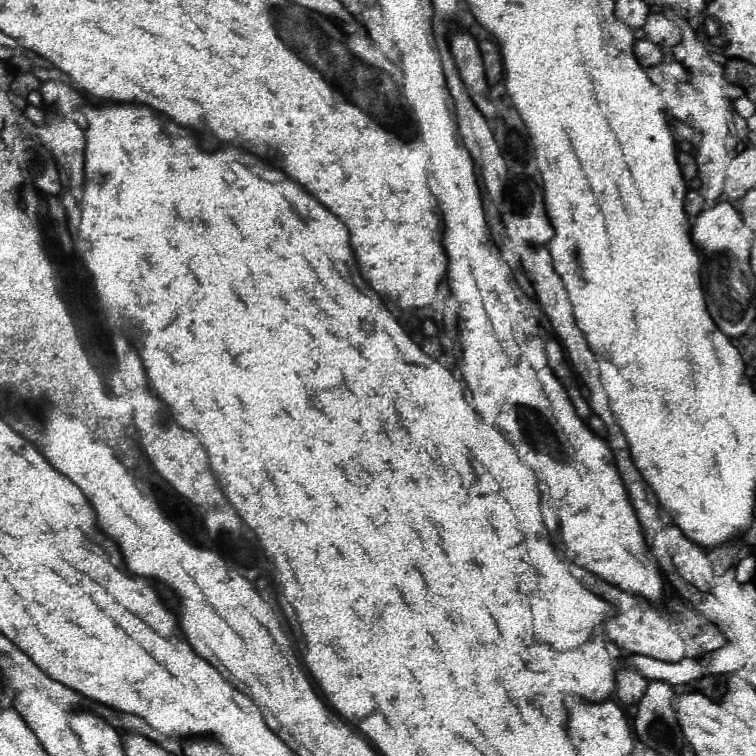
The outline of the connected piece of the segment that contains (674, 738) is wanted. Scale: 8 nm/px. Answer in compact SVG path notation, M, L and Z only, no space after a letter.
M650 681L646 695L638 703L638 735L646 745L662 755L676 755L686 743L678 711L672 707L674 695L676 689L672 685L664 681Z

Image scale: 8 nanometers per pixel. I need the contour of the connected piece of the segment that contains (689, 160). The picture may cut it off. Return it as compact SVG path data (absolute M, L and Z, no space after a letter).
M680 153L678 155L678 161L680 161L680 167L682 167L682 173L684 173L684 179L690 181L696 177L698 173L698 165L696 165L696 159L688 153Z

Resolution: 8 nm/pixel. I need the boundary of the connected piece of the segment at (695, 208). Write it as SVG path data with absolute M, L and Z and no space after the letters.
M690 189L688 191L688 195L686 195L686 213L688 215L698 215L702 209L704 209L704 197L702 197L702 193L700 191L696 191L696 189Z

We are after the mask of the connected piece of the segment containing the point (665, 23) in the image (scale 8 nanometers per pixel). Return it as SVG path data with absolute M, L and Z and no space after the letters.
M650 13L644 29L656 45L674 47L682 43L682 29L678 27L676 21L668 19L664 13Z

